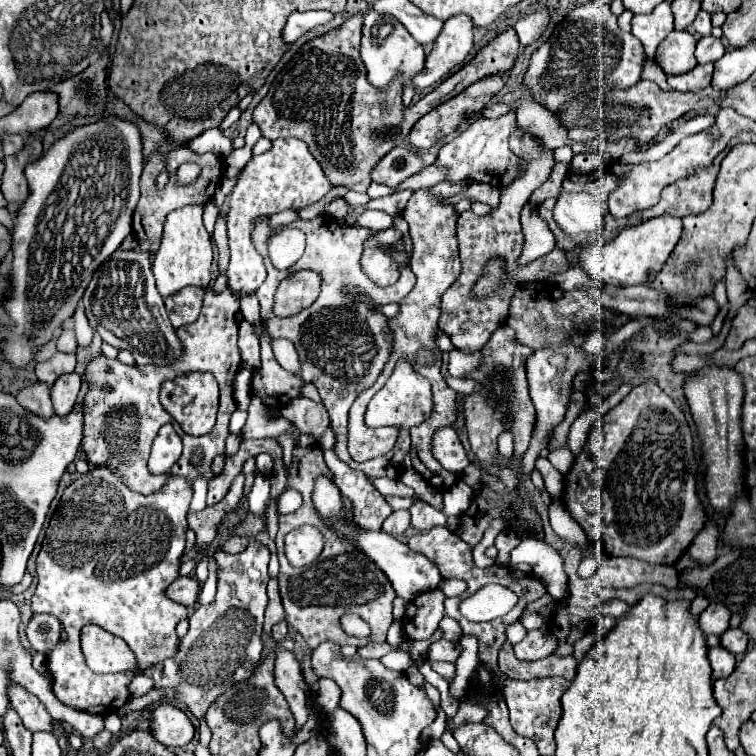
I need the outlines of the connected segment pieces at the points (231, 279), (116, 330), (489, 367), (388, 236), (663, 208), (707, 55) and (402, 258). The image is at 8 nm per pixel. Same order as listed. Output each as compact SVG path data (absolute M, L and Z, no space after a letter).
M278 138L272 142L272 148L260 156L252 156L252 160L244 166L244 170L238 174L238 180L230 194L230 210L228 210L228 236L230 236L230 266L228 266L228 284L238 294L252 294L258 288L254 282L260 280L260 284L266 278L266 270L262 260L244 260L244 250L248 250L250 242L250 230L252 220L264 214L276 214L288 208L300 210L314 202L318 202L328 190L332 188L330 180L326 178L324 170L320 168L318 160L310 154L306 142L296 138Z
M116 250L96 268L82 302L90 326L102 340L116 348L130 350L136 364L168 366L182 356L182 342L168 320L162 296L158 296L148 252Z
M504 324L490 336L486 346L480 350L484 354L484 366L480 372L476 372L472 378L480 382L478 392L466 398L464 402L464 416L466 416L466 428L468 428L468 440L472 444L474 454L478 460L488 466L496 462L498 446L496 438L504 430L514 432L514 452L520 458L530 444L532 428L536 422L536 410L528 394L528 378L526 378L526 360L534 352L532 348L516 342L514 330Z
M390 228L390 230L384 230L384 232L378 232L374 234L374 240L370 240L370 246L378 246L378 244L394 244L402 240L402 232L396 230L396 228Z
M714 166L706 168L706 170L698 170L694 176L664 188L660 204L656 204L652 210L636 212L634 216L630 216L626 220L616 220L616 218L606 220L604 238L606 240L616 238L624 228L642 224L642 222L646 222L654 216L670 214L670 216L684 218L684 216L690 216L690 214L704 212L712 204L712 190L714 190L716 174L718 174L718 170Z
M704 36L704 38L700 38L700 42L696 44L696 60L698 60L698 64L716 62L722 54L724 54L722 42L716 40L716 38L712 38L712 36Z
M402 242L394 244L394 254L398 256L396 260L392 258L392 254L382 252L380 248L366 248L362 258L360 258L360 266L362 272L376 284L376 286L392 286L398 282L400 272L398 272L398 264L406 264L408 256L404 252Z

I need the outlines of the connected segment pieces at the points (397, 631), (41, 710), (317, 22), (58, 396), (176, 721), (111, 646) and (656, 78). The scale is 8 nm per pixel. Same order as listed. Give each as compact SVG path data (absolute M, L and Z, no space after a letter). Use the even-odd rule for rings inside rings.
M394 622L394 624L390 626L388 642L390 642L390 646L400 646L402 642L406 642L406 634L402 632L402 624L400 624L400 622ZM396 640L400 640L400 642L396 642Z
M14 682L8 686L8 696L14 710L20 714L24 726L30 732L40 732L40 730L52 732L52 716L46 712L44 704L38 702L34 694L30 694L28 690L24 690Z
M310 10L310 12L294 12L284 28L284 36L290 42L296 42L300 36L304 36L308 30L328 24L334 18L334 12L328 10Z
M76 372L70 374L62 374L50 388L52 394L52 402L54 402L54 412L60 416L66 416L66 412L70 412L70 408L74 406L76 398L78 398L78 390L80 390L80 382L82 378Z
M158 704L152 712L150 732L164 746L186 746L194 738L194 724L174 704Z
M100 626L82 628L82 650L86 664L94 672L122 672L134 668L134 654L126 642Z
M646 58L646 60L644 60L642 78L644 78L644 80L656 82L656 84L658 84L662 90L670 88L670 86L666 84L666 74L664 74L664 72L662 72L662 68L660 68L660 66L658 66L654 60L650 60L650 58Z

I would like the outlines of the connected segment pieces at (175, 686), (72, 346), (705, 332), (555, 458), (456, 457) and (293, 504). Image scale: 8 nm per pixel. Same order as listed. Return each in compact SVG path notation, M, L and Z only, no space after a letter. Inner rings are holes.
M248 514L234 530L238 536L248 536L250 544L242 554L224 554L218 550L214 554L218 562L218 594L216 602L200 606L190 616L190 630L180 640L178 656L164 660L150 668L150 676L156 682L156 688L168 692L168 700L184 704L188 712L196 718L202 718L208 706L238 680L246 680L262 658L262 622L264 610L268 604L266 586L268 586L268 548L258 544L254 536L264 528L264 520Z
M68 320L62 326L62 334L58 338L58 350L64 354L76 354L76 336L74 336L74 322Z
M698 327L696 330L694 330L694 332L692 332L689 336L689 340L694 342L694 343L701 343L704 341L709 341L710 339L712 339L714 336L712 330L710 329L710 327Z
M560 446L556 450L552 450L548 454L548 460L558 468L560 474L566 474L568 468L572 466L572 460L574 460L574 454L568 450L568 446Z
M440 428L434 434L432 452L434 452L434 458L446 470L450 470L454 474L462 474L464 468L470 464L470 458L468 458L468 454L466 454L454 428Z
M286 488L286 490L278 496L276 506L278 506L278 508L276 508L278 514L282 514L282 512L294 512L294 510L298 510L298 508L302 506L302 496L300 496L300 492L294 490L294 488Z

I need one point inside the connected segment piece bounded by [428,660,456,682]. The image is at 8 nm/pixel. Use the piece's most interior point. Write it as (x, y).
(445, 669)

